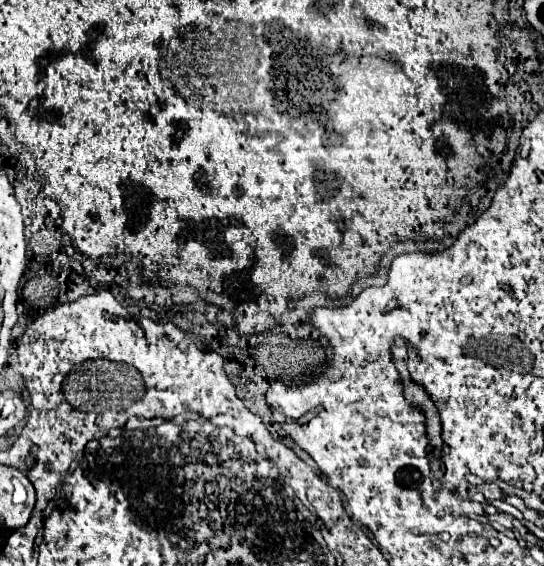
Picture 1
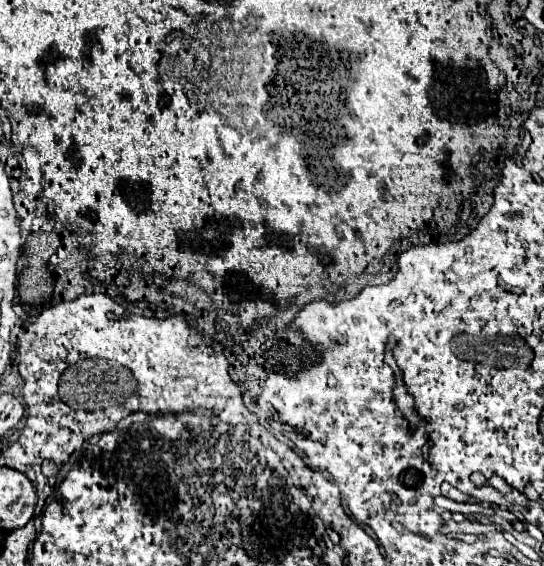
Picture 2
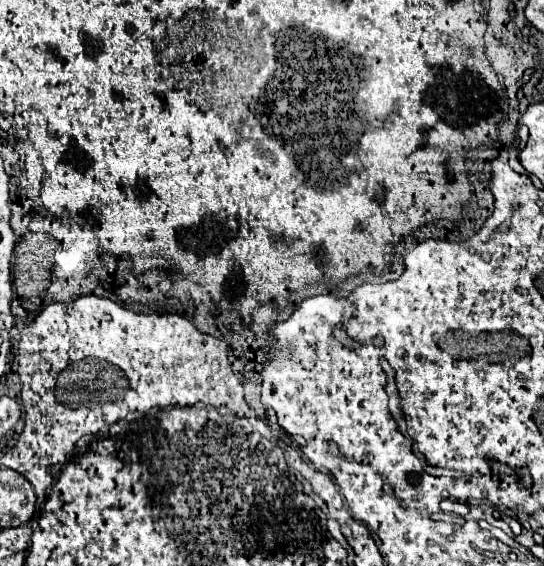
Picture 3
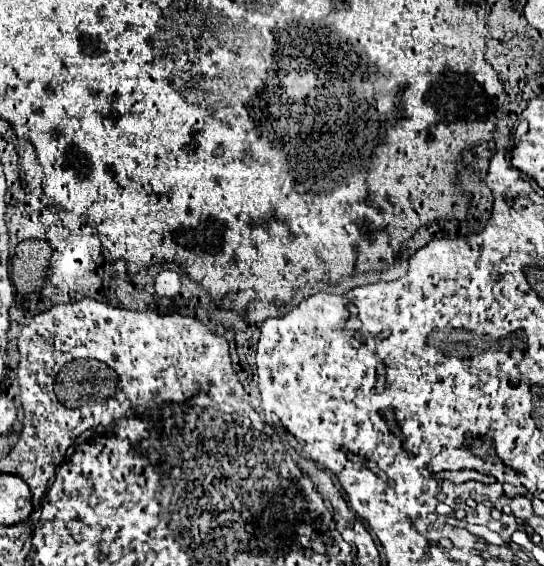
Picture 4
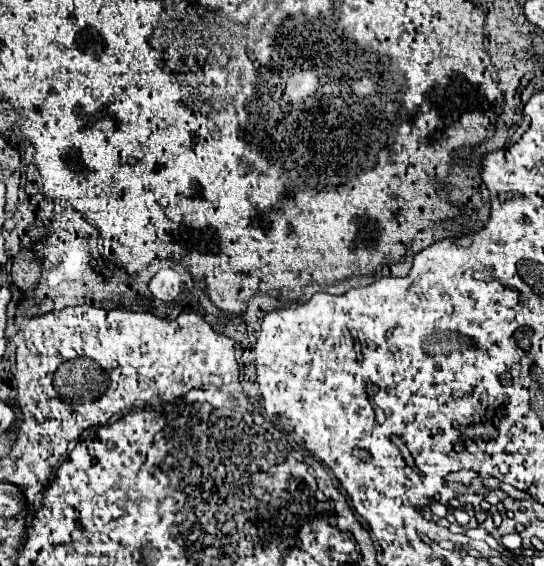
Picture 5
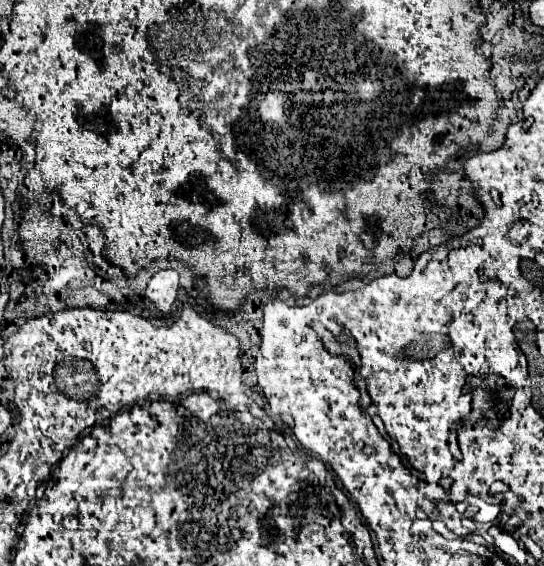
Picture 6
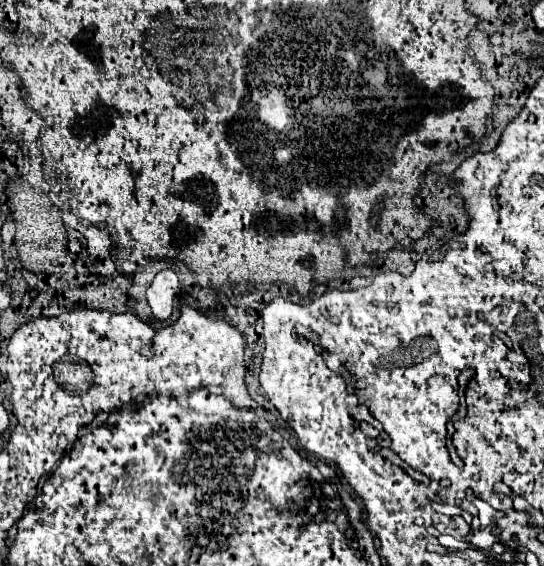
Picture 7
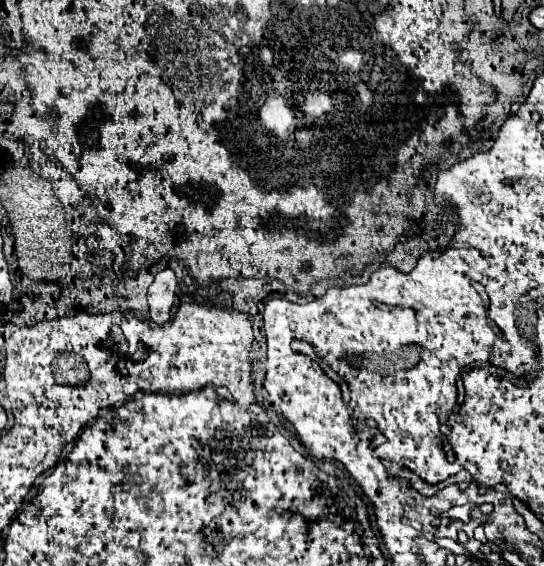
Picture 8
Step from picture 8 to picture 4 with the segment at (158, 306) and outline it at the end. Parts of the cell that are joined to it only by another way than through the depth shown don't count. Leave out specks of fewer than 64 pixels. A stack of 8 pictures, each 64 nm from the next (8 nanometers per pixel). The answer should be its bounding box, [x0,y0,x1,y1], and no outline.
[154,270,180,296]

